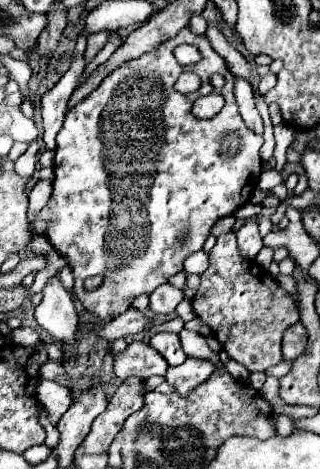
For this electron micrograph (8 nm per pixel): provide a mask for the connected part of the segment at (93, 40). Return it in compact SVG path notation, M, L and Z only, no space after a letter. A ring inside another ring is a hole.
M118 29L116 31L98 31L88 37L88 47L86 47L86 55L84 55L86 63L90 63L96 57L96 53L108 43L110 35L114 35L114 33L118 33Z

